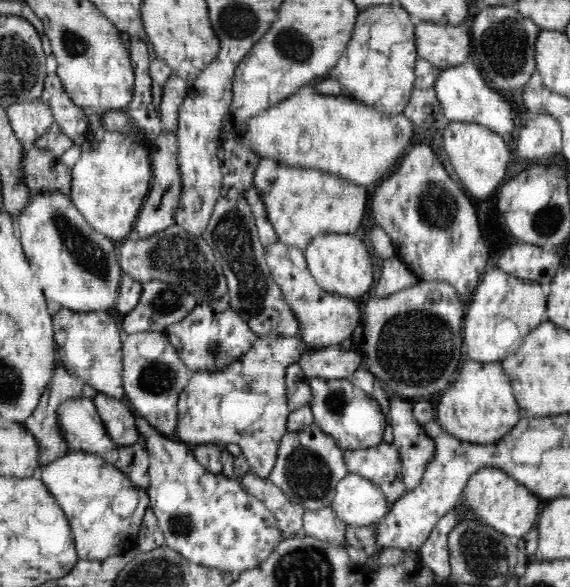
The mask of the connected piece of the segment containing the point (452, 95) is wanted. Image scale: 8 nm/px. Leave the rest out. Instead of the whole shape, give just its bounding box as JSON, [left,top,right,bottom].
[434,60,516,144]

